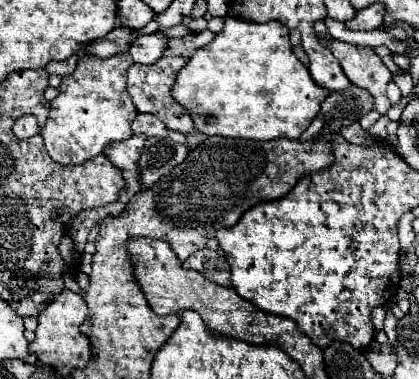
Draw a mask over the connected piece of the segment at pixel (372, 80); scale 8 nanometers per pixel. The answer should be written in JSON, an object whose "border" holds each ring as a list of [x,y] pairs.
{"border":[[[331,41],[329,49],[333,51],[347,79],[357,87],[367,89],[375,97],[375,111],[385,115],[387,109],[391,107],[385,87],[393,79],[393,75],[381,63],[377,53],[373,49],[363,49],[353,45],[351,49],[347,49],[347,43],[341,43],[341,41]]]}

